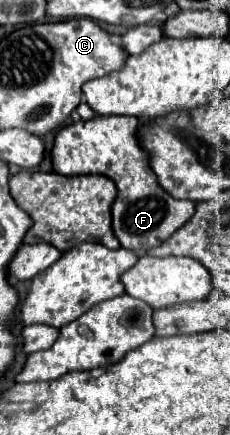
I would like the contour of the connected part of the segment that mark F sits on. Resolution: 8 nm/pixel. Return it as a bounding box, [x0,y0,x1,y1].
[52,115,196,251]

